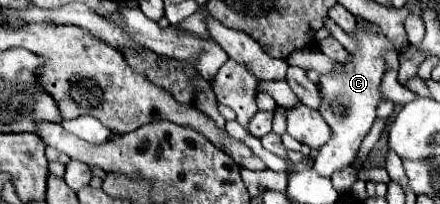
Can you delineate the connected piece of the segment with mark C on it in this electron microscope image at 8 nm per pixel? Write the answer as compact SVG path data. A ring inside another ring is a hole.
M357 21L351 37L357 41L357 49L349 53L351 59L347 63L335 63L335 75L321 75L317 83L323 97L317 111L321 111L321 117L331 127L329 141L319 149L313 161L313 169L319 175L333 175L333 171L339 171L341 167L353 163L361 141L365 139L377 117L377 105L383 99L379 91L383 73L387 69L383 53L393 51L393 45L375 23L369 23L367 27L367 21Z

